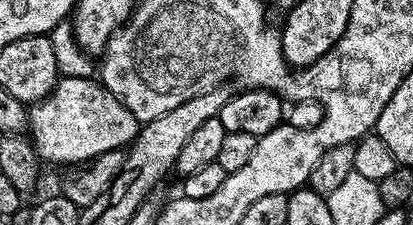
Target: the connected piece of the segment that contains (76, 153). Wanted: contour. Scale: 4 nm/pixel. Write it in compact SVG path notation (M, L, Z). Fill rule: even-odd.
M60 76L57 79L48 96L31 105L26 124L30 129L32 147L35 148L36 155L41 161L49 160L52 164L76 164L75 166L91 162L104 152L127 149L142 127L141 121L136 120L134 114L130 114L130 110L126 110L126 106L122 106L122 102L114 98L114 94L105 92L104 85L99 79L66 76Z

